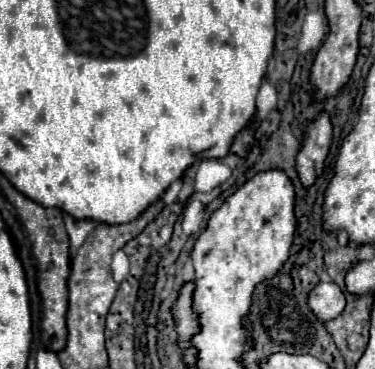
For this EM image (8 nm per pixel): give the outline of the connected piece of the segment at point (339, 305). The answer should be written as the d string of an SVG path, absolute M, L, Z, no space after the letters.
M320 282L308 296L310 310L324 322L334 320L346 308L346 296L334 282Z

